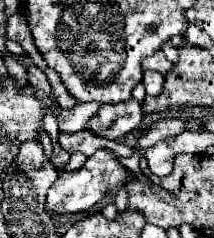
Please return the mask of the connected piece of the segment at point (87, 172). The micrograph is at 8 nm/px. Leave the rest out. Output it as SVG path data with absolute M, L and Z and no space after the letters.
M98 148L94 152L94 156L90 156L80 170L62 172L58 176L58 180L48 188L48 194L46 194L46 210L52 216L86 212L94 204L98 204L100 200L104 200L110 190L114 190L116 186L122 186L124 184L124 178L126 178L126 168L120 164L118 156L114 152L110 152L110 150L106 150L106 148Z

